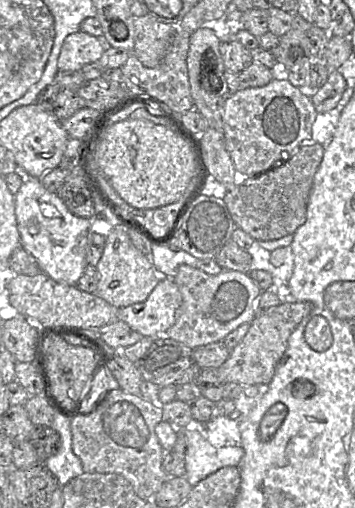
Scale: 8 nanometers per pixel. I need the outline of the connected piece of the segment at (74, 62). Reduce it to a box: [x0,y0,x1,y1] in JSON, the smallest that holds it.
[58,31,104,71]

